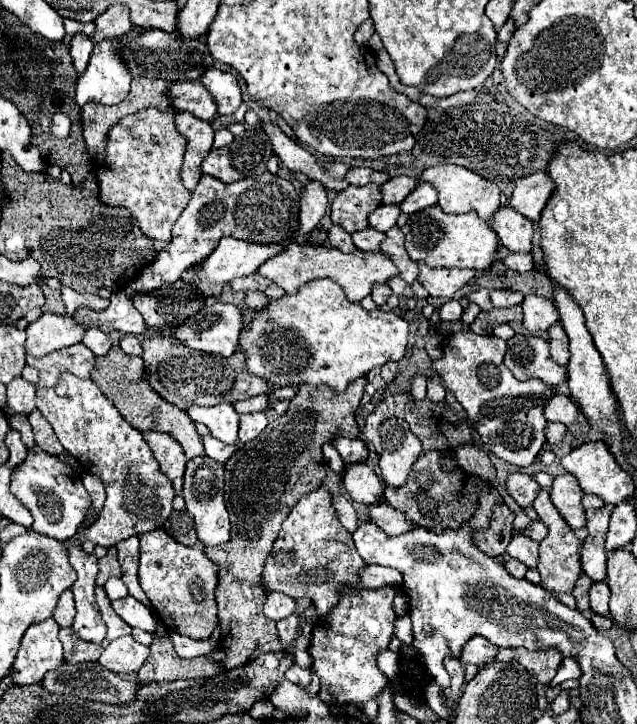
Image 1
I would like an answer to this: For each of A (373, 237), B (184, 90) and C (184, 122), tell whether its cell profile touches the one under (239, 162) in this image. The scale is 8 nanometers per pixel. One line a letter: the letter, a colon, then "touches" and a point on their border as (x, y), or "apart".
A: apart
B: apart
C: touches (206, 156)

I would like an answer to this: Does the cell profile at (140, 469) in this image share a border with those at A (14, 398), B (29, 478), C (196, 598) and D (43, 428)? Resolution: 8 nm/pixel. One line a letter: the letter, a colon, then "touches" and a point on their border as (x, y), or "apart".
A: touches (35, 398)
B: touches (71, 536)
C: touches (149, 530)
D: touches (53, 429)

